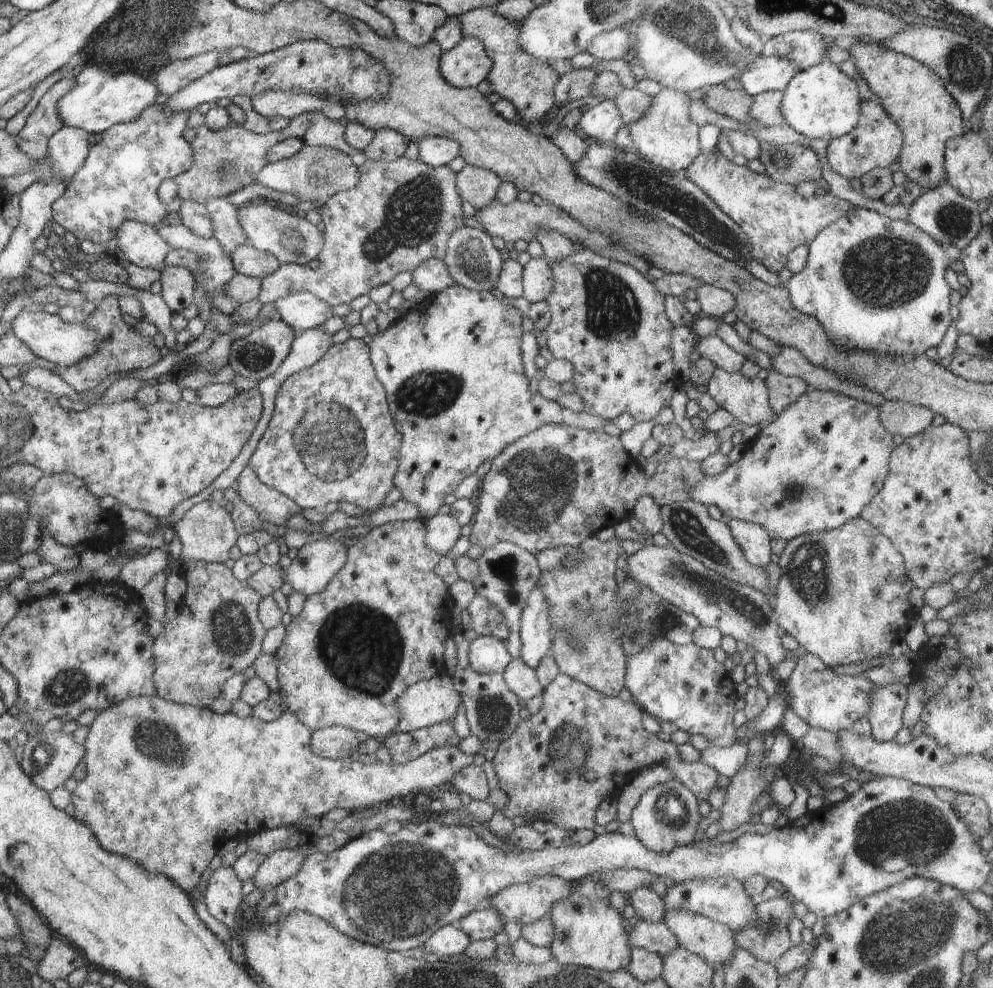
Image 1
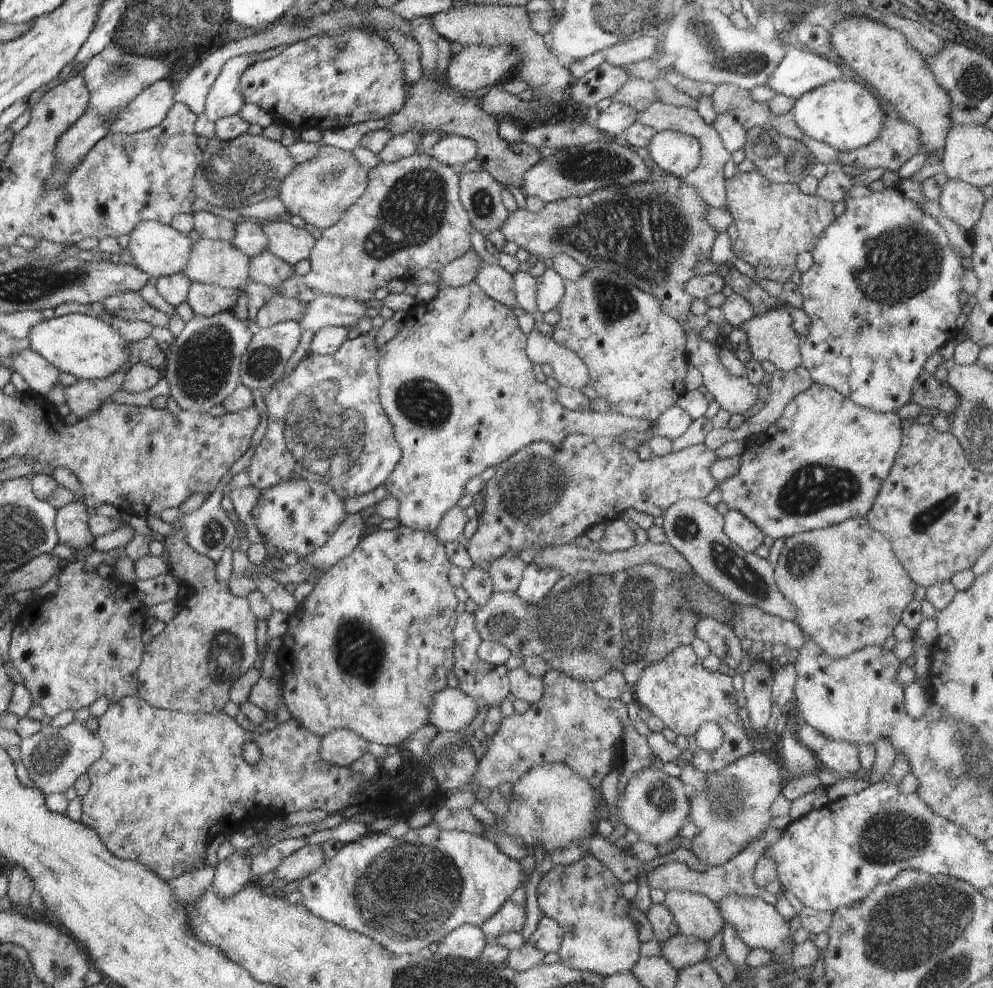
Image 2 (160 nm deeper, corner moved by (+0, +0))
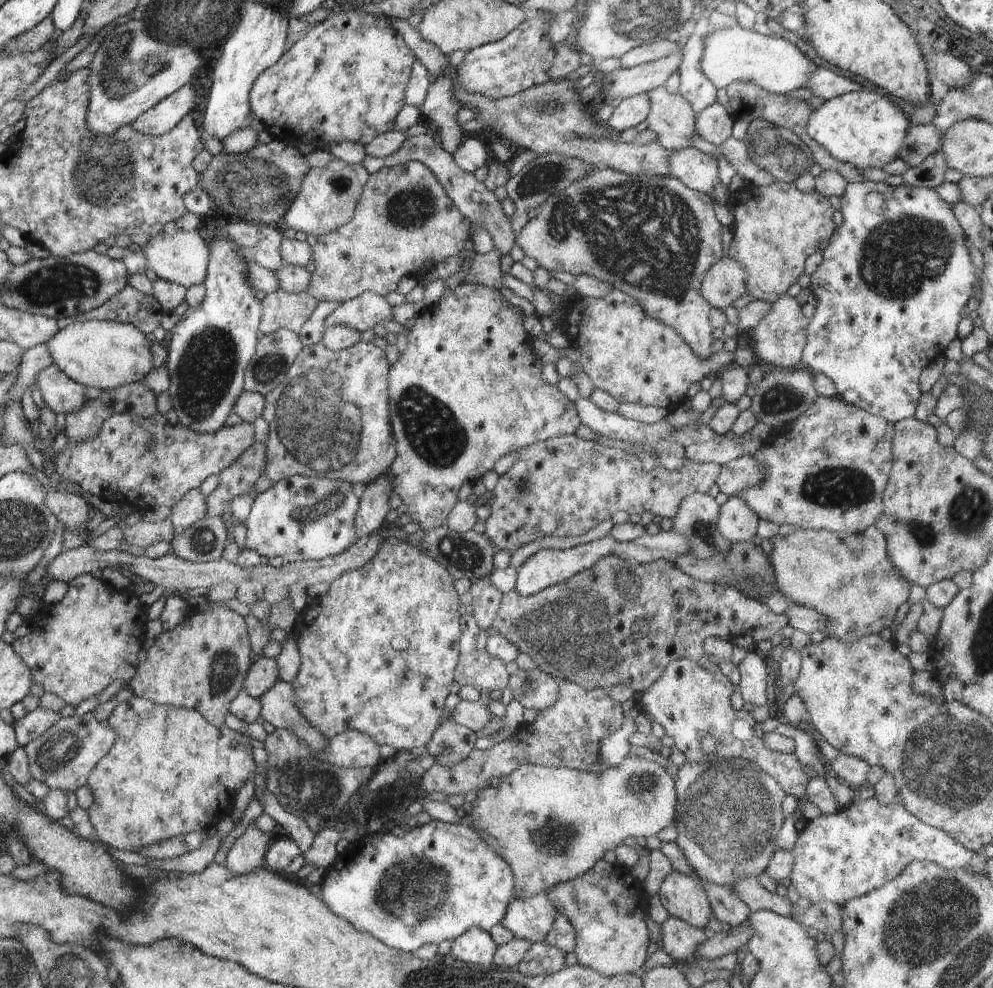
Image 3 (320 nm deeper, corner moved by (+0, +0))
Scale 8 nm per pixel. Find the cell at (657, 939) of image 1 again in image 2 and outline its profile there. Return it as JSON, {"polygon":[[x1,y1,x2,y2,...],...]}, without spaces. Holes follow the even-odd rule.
{"polygon":[[678,934,665,943,661,943,663,957,678,971,683,968,710,961,710,943,708,941]]}

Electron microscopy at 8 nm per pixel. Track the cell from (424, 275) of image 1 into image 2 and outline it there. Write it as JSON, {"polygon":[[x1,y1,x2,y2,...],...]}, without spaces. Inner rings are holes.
{"polygon":[[471,248,460,258,453,260,443,269,436,271,442,276,440,287,463,287,475,280,476,275,481,269,481,258]]}

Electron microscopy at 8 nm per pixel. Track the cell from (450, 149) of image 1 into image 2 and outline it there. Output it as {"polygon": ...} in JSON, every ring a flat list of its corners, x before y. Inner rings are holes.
{"polygon":[[444,135,431,149,438,162,457,168,476,158,478,152,476,142,460,135]]}

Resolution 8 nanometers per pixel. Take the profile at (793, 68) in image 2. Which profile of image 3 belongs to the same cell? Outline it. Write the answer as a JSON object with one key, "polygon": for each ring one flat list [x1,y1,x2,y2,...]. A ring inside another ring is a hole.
{"polygon":[[815,66,816,70,804,86,812,88,814,96,820,96,824,100,835,99,843,94,855,93,862,86,846,76,839,76,832,70]]}

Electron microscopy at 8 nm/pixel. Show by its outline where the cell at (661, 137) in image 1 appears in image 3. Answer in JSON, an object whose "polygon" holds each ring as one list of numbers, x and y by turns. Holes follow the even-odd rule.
{"polygon":[[694,147,670,151,669,171,688,188,712,197,719,185,717,160]]}

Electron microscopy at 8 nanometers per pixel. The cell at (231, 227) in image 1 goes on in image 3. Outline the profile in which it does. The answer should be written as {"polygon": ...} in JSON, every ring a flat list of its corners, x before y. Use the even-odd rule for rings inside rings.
{"polygon":[[260,224,257,226,260,233,260,242,254,249,250,250,252,258,266,268,275,273,283,267,281,257,281,230,278,226]]}

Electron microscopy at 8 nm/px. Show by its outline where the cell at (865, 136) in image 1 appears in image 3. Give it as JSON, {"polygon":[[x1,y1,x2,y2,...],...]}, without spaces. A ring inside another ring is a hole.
{"polygon":[[934,124,909,126,904,146,897,158,907,162,911,167,922,164,930,155,943,148,943,134]]}

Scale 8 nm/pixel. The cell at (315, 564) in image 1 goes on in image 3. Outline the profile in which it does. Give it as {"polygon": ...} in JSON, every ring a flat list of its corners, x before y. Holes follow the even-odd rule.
{"polygon":[[386,473,369,482,359,499,359,509,355,516,355,527,359,538,372,535,378,530,390,512,390,496,393,493,391,480]]}

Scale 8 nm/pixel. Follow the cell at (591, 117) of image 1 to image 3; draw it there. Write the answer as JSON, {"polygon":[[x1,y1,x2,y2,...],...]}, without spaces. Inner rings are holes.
{"polygon":[[640,93,623,99,612,116,604,122,612,132,622,131,637,127,646,121,651,109,651,102,648,93]]}

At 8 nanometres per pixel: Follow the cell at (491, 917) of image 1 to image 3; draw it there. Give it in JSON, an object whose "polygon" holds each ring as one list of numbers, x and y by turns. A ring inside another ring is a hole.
{"polygon":[[537,894,525,899,512,898,501,920,513,936,526,938,531,943,542,942,553,929,556,917,560,916,547,894]]}

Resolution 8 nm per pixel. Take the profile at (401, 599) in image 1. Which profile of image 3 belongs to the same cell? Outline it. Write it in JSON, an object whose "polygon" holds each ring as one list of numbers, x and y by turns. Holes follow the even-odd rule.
{"polygon":[[380,540,381,549,379,553,363,567,345,572,334,582,331,582,330,589,326,595,316,595,308,598,308,604,297,614,294,631,297,642,295,649,301,654,301,665,299,673,291,682,295,690,296,708,300,714,316,727,316,730,327,739,338,736,347,730,357,730,366,733,379,746,388,744,399,752,406,752,418,746,427,746,432,740,433,732,439,727,439,719,447,714,448,706,453,696,448,691,448,686,455,681,454,671,458,662,459,638,461,628,459,627,459,614,461,600,458,596,454,583,455,578,433,558,426,556,410,542,406,540,384,541]]}

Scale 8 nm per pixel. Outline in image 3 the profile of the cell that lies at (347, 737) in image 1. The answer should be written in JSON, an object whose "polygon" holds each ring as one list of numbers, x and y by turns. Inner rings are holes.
{"polygon":[[347,730,329,739,326,758,335,765,346,768,377,768,383,759,379,744,366,733]]}

